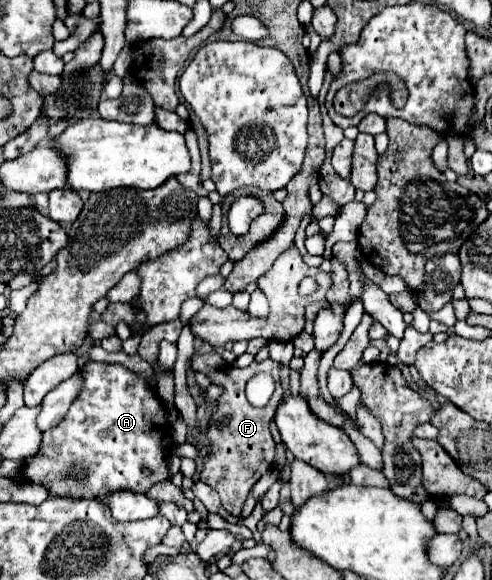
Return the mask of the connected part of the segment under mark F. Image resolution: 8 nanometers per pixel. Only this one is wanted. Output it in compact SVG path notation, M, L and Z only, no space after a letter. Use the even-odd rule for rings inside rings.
M268 358L264 362L252 362L246 368L224 366L222 370L210 374L210 378L214 384L224 386L224 394L218 398L218 410L214 412L214 416L210 420L208 438L212 444L212 454L204 462L204 468L200 472L200 480L204 484L212 486L220 494L220 500L222 500L222 506L226 512L230 512L232 516L238 516L242 512L242 506L244 506L252 486L274 466L276 444L274 444L274 438L268 430L268 424L270 424L274 410L276 410L276 404L282 396L278 362ZM260 372L266 372L274 378L276 390L266 406L256 408L248 402L244 390L246 390L246 382Z

